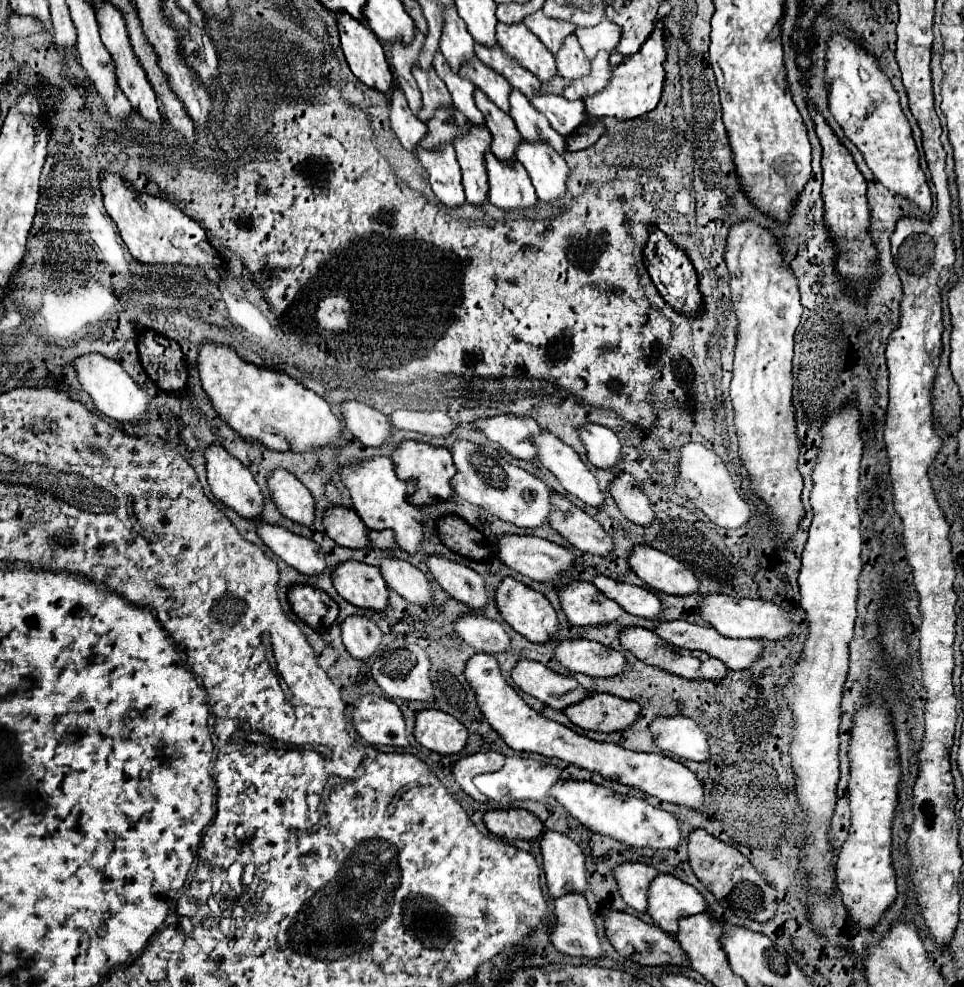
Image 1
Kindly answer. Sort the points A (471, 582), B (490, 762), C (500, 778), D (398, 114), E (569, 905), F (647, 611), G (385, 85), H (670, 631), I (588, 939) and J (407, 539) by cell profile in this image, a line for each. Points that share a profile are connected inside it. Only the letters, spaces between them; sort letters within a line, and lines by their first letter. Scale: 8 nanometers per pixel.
A
B
C
D
E I
F
G
H
J

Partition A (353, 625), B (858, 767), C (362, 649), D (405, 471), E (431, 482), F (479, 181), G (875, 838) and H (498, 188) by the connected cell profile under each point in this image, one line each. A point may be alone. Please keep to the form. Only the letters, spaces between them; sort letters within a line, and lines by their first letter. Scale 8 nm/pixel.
A C
B G
D E
F
H

